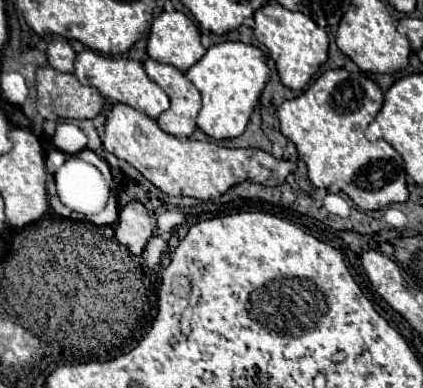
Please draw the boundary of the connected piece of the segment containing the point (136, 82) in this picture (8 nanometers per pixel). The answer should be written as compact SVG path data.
M86 49L86 51L78 53L78 57L76 57L74 75L78 77L78 81L82 85L96 87L104 99L114 99L118 103L126 103L148 117L156 119L160 113L164 113L170 107L168 95L146 75L140 61L132 61L126 57L108 57L108 55Z

